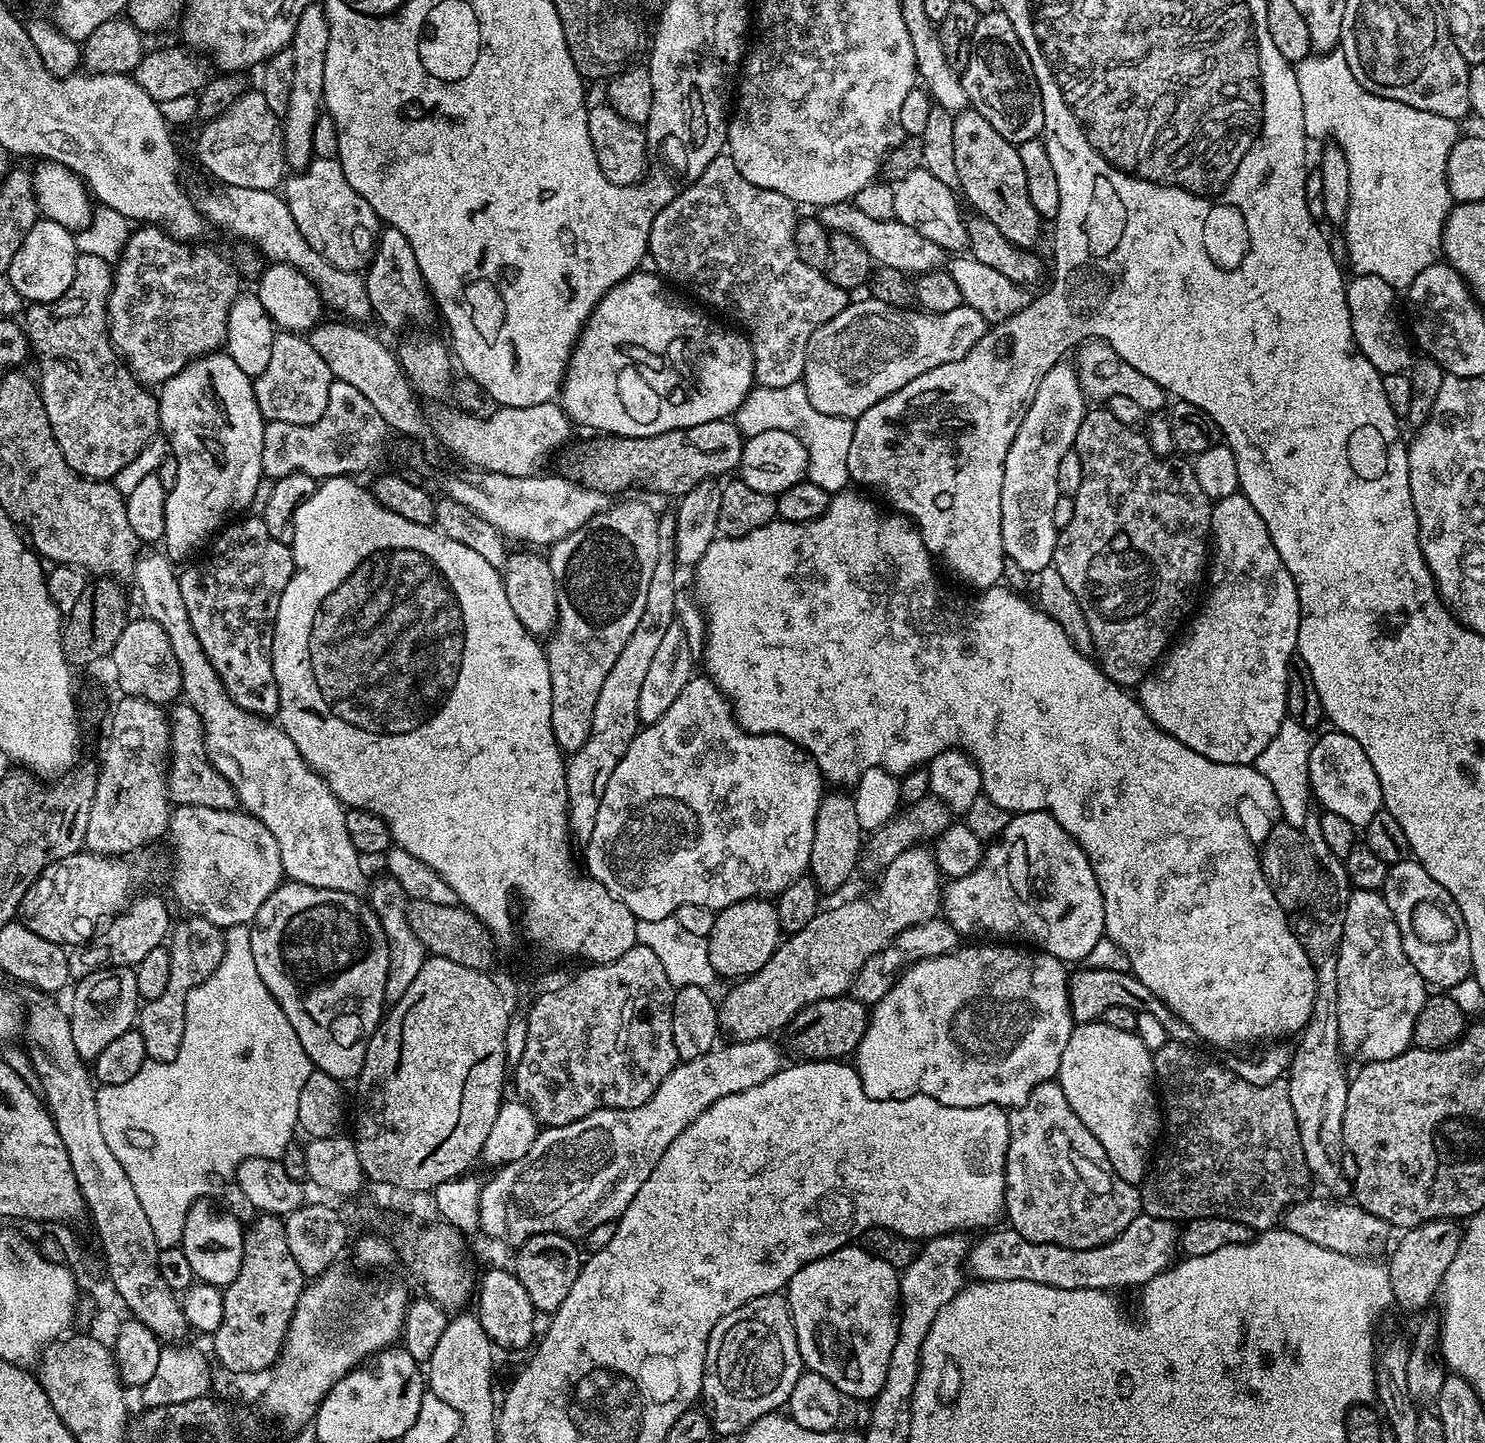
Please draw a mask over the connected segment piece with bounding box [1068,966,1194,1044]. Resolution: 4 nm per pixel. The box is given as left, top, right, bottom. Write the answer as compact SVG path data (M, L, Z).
M1087 966L1081 967L1081 972L1073 971L1068 977L1068 997L1072 1007L1072 1018L1076 1024L1090 1024L1099 1021L1110 1006L1126 1006L1136 1013L1145 1012L1158 1018L1169 1040L1177 1040L1180 1044L1192 1044L1194 1033L1192 1028L1178 1014L1174 1014L1150 990L1150 986L1142 986L1137 976L1131 971L1114 972L1112 970L1094 970Z

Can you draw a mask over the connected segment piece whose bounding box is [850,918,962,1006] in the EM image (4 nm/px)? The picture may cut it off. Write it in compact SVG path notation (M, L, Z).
M943 918L927 920L924 924L910 926L906 930L902 930L902 934L889 940L888 945L881 952L871 956L866 962L866 966L854 978L850 994L863 1004L875 1006L879 1000L886 998L886 994L890 994L890 990L896 984L900 973L905 972L911 964L916 964L919 960L938 958L948 952L954 952L961 940L960 933L956 932L954 926L950 926Z

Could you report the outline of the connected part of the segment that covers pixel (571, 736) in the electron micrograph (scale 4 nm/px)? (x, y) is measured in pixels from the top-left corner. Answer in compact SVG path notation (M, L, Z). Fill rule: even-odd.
M624 500L621 504L613 503L605 512L599 512L586 526L580 527L574 534L568 534L556 544L551 545L548 553L548 561L551 572L555 578L556 588L556 615L557 623L550 639L546 644L546 655L550 666L550 694L552 695L552 713L550 714L550 726L554 730L554 738L561 752L571 754L578 751L586 738L590 738L590 722L594 722L594 702L598 702L598 694L602 691L602 686L606 683L606 676L614 667L614 662L618 662L618 656L622 654L626 642L630 639L630 634L634 634L634 626L638 626L638 618L642 618L642 609L646 606L646 593L650 590L650 578L654 574L654 566L658 562L658 522L660 516L648 504L643 504L640 500Z

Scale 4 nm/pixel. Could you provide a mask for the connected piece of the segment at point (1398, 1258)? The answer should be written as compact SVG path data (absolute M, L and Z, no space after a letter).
M1431 1220L1409 1228L1401 1235L1403 1237L1392 1254L1392 1260L1388 1262L1391 1288L1398 1306L1416 1310L1435 1299L1449 1266L1453 1264L1463 1233L1457 1221Z

